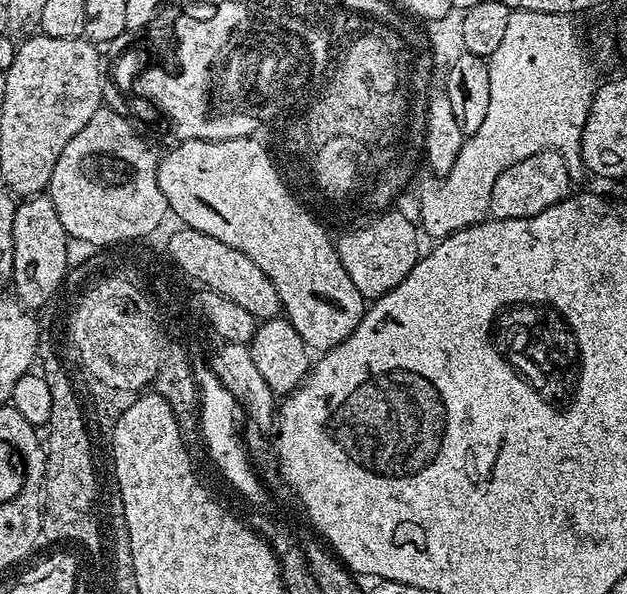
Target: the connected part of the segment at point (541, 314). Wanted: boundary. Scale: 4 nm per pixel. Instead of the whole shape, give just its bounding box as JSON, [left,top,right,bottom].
[486,301,586,415]

